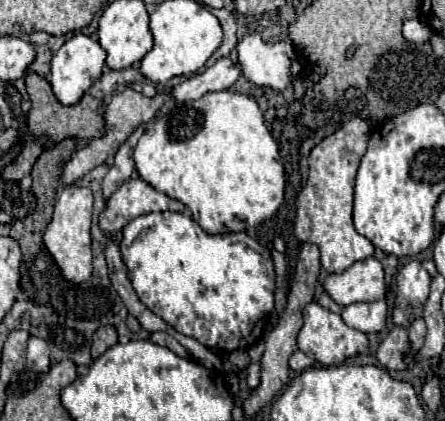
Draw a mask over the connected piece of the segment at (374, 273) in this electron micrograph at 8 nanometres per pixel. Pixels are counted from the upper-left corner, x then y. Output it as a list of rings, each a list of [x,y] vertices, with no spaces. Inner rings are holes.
[[[376,257],[358,261],[340,275],[328,275],[324,289],[342,307],[348,307],[352,303],[362,303],[362,301],[372,303],[384,299],[386,279],[384,279],[382,263]]]

